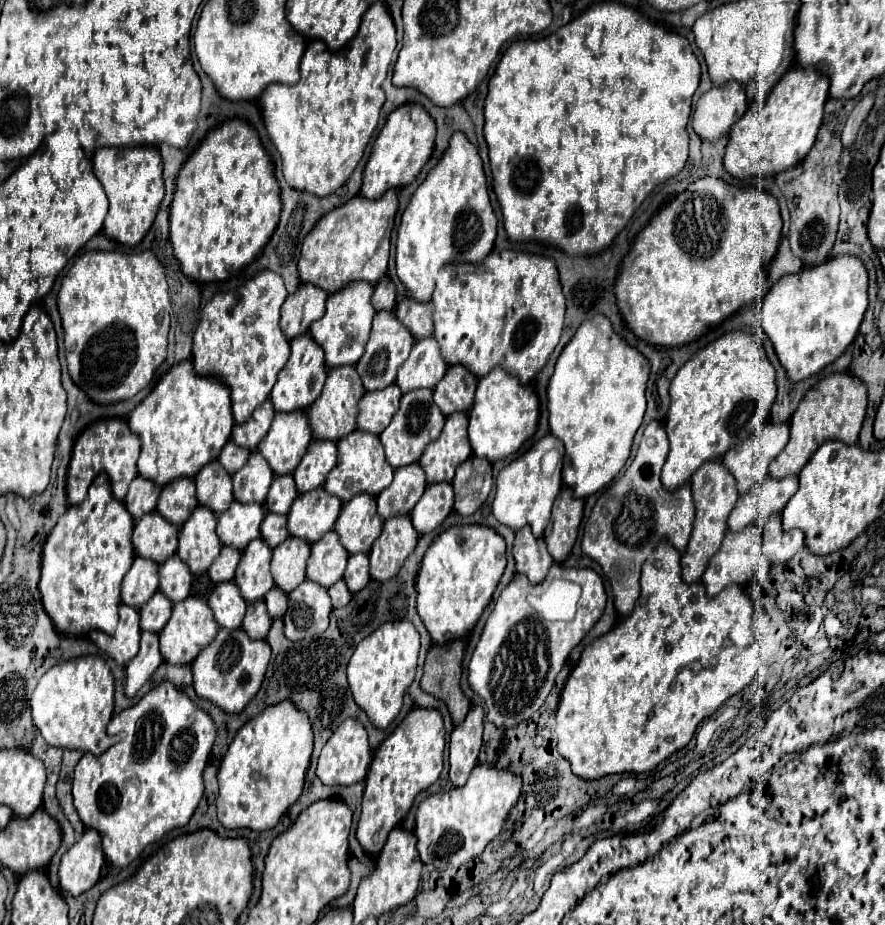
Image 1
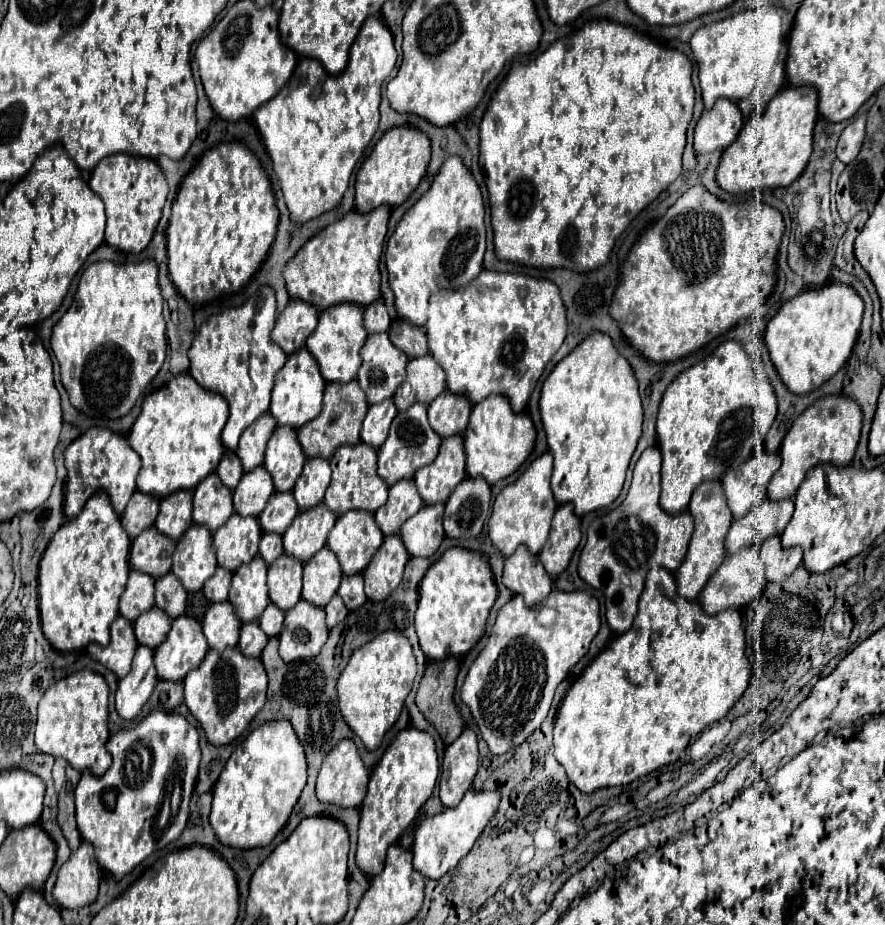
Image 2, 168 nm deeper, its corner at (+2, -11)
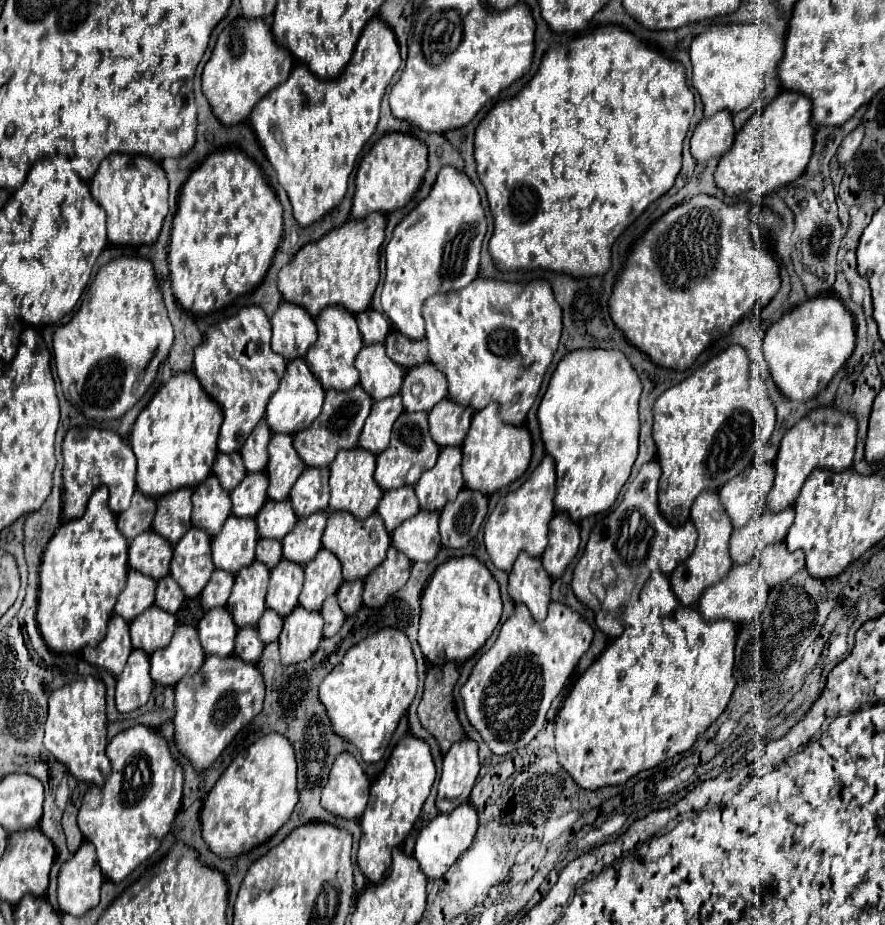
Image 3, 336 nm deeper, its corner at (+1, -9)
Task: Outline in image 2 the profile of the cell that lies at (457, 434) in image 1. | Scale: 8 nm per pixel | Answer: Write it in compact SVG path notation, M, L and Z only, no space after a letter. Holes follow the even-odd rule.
M450 435L442 439L440 453L432 465L416 471L414 483L426 505L446 503L454 487L466 479L466 453L464 439L460 435Z

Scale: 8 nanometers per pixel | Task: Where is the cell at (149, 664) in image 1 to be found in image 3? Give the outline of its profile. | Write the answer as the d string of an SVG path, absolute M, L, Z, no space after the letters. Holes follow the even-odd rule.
M133 649L123 673L117 677L117 711L129 713L139 709L147 703L151 689L153 679L149 675L149 657L143 651Z

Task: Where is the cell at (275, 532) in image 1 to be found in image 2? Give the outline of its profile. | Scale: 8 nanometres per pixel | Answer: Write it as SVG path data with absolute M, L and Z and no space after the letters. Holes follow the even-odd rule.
M262 533L262 539L260 539L260 557L270 565L282 553L284 553L282 551L282 535Z

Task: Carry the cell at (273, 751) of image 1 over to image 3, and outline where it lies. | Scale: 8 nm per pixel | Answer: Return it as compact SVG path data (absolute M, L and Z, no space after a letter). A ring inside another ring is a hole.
M269 733L255 741L245 755L223 771L201 807L203 841L221 859L249 853L253 847L271 839L291 817L297 803L297 763L287 737Z

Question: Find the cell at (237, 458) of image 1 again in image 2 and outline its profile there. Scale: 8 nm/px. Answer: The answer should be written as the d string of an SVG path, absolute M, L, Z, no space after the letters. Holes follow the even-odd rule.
M228 449L228 451L224 453L224 457L222 457L222 461L220 461L220 465L218 465L216 473L218 473L218 477L222 479L222 483L224 483L226 487L234 489L234 487L238 485L240 477L242 477L242 473L244 473L242 463L240 463L240 459L238 459L238 455L236 455L234 451L230 451L230 449Z

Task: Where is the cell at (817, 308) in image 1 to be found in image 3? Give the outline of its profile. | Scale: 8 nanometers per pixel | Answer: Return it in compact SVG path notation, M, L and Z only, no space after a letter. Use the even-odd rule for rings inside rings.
M821 295L797 305L793 311L785 313L775 325L769 327L763 341L763 353L771 377L777 389L793 401L809 401L817 397L849 359L853 349L853 315L835 295Z

